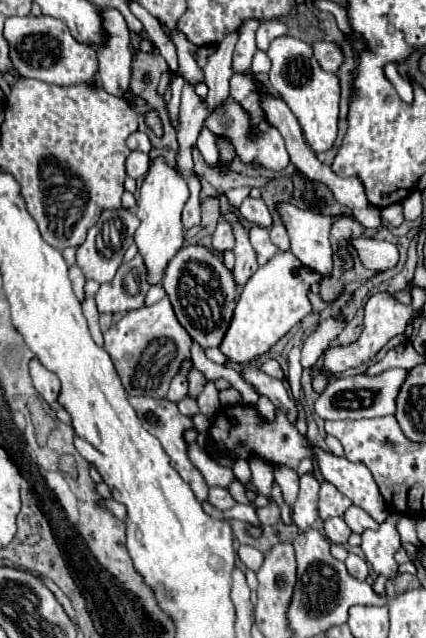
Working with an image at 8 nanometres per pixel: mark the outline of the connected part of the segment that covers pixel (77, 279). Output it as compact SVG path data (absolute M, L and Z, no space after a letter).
M77 265L69 267L69 279L71 279L71 283L73 283L73 291L75 291L75 295L77 295L79 299L83 299L83 285L85 285L85 277L83 277L83 273L81 273L81 269L79 269Z

